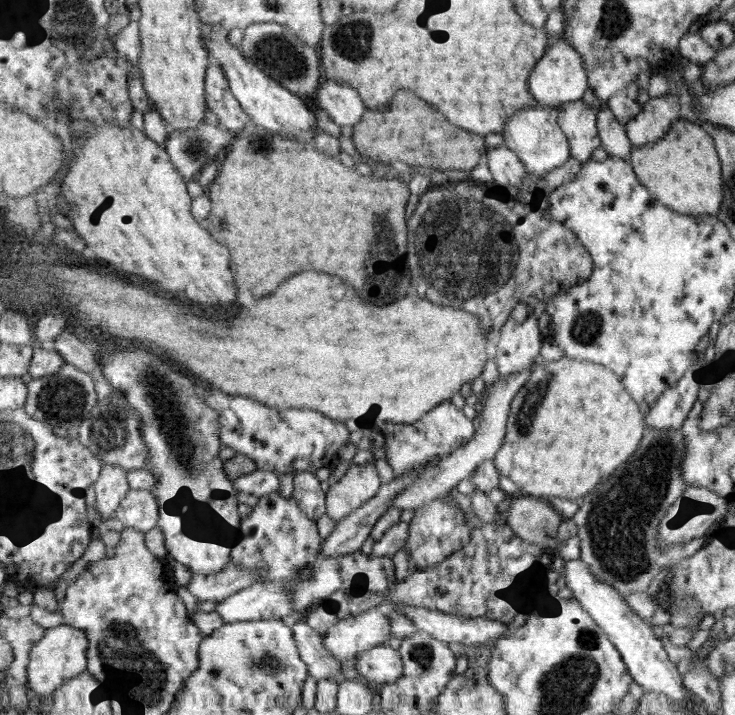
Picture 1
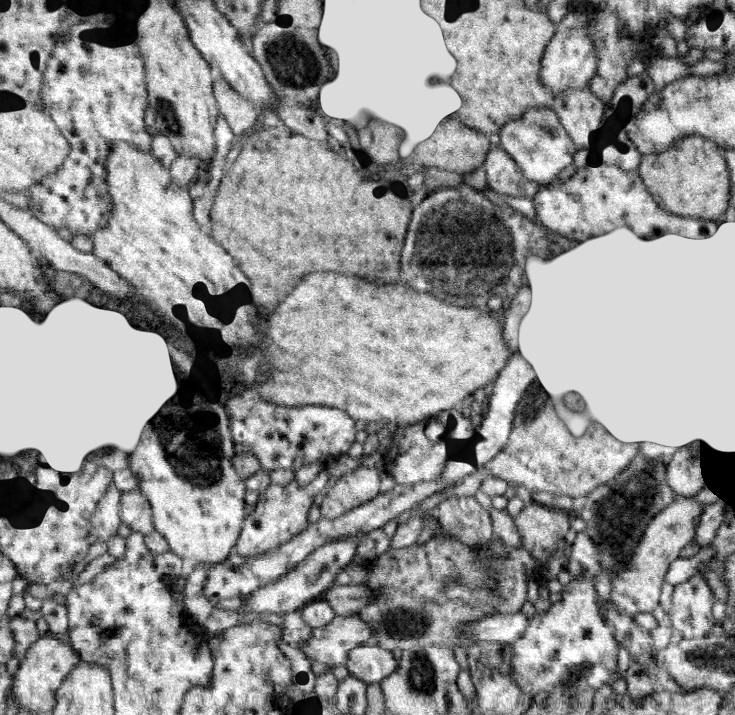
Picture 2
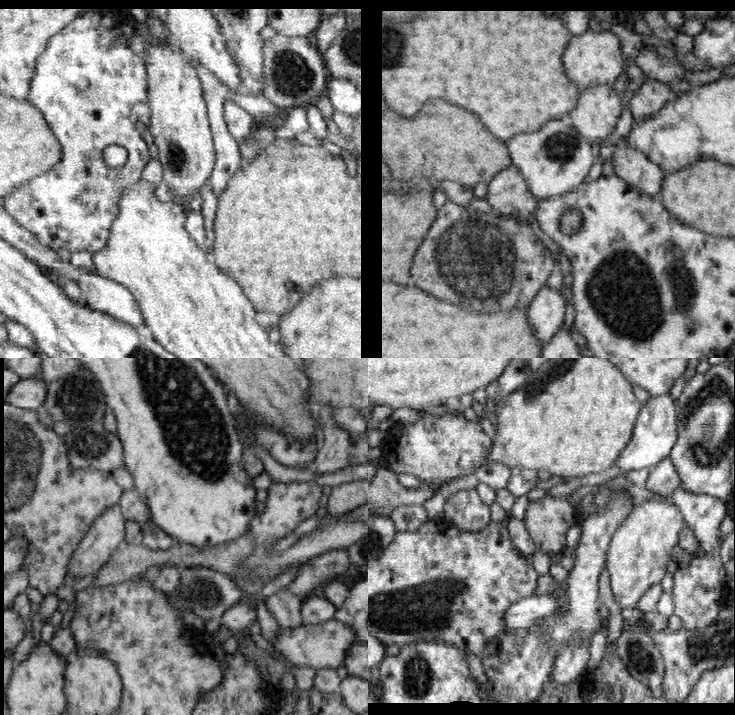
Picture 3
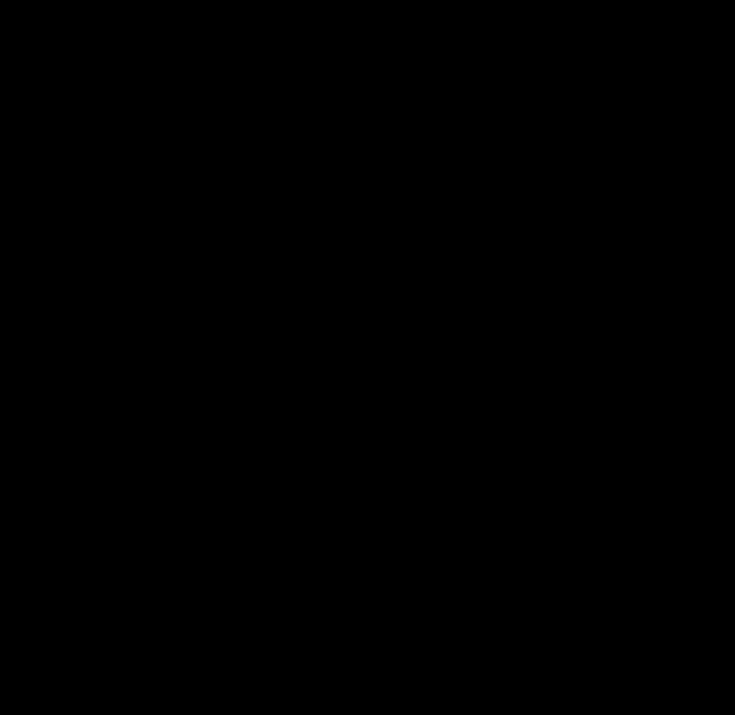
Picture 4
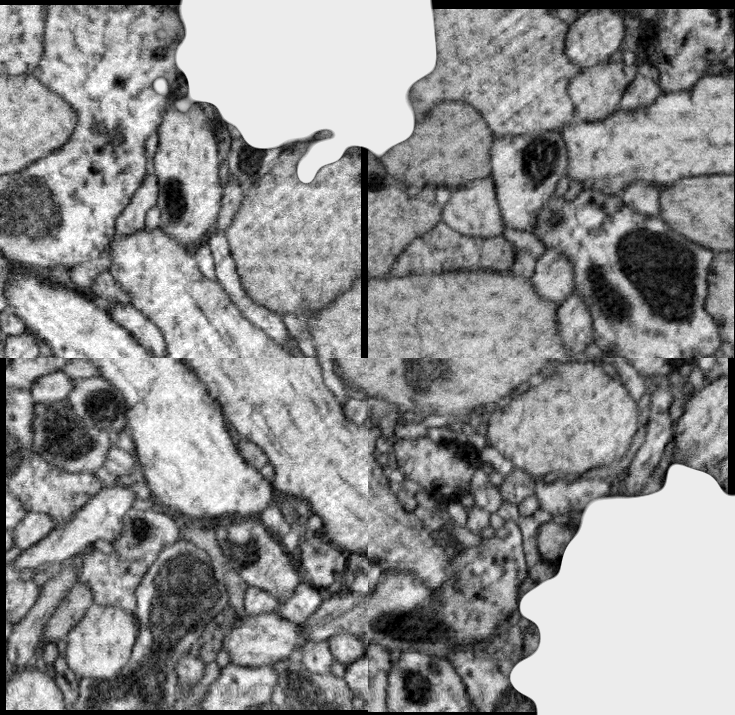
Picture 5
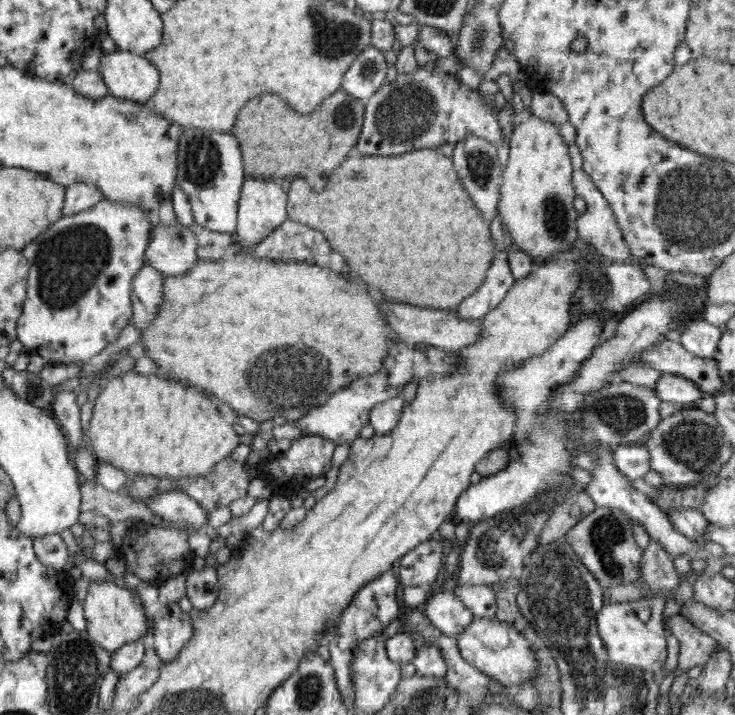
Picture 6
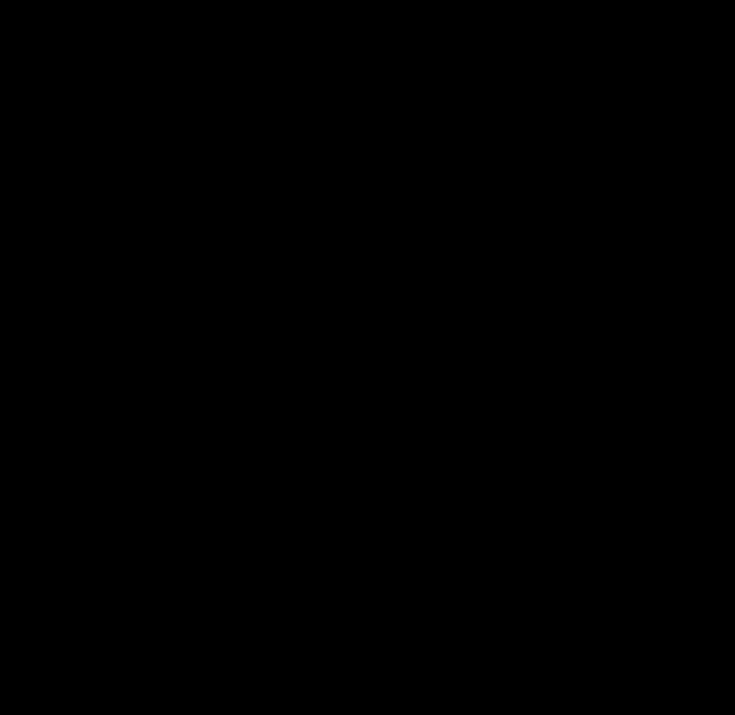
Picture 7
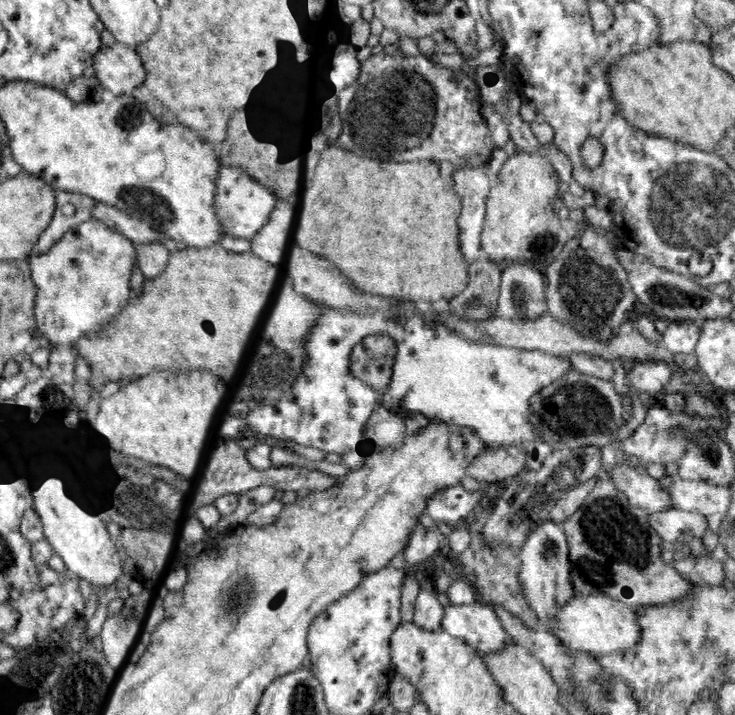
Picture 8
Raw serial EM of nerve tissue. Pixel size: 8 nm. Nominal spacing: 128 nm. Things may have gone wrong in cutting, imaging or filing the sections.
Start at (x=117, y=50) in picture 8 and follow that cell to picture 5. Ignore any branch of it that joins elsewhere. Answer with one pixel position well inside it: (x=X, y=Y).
(x=598, y=92)

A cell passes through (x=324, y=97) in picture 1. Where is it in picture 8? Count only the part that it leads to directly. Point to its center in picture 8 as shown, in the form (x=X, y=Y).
(x=341, y=69)

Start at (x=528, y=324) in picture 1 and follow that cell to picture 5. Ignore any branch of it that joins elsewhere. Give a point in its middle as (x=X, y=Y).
(x=554, y=278)

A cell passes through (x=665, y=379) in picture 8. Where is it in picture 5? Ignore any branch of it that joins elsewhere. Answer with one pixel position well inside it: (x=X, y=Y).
(x=58, y=386)

